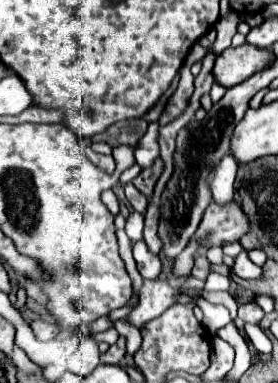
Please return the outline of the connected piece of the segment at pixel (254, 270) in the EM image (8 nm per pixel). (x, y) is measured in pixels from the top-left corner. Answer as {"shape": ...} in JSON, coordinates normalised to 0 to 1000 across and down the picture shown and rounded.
{"shape":[[[874,655],[874,661],[845,676],[838,713],[860,718],[867,728],[924,728],[924,723],[939,723],[939,697],[910,692],[903,676],[888,671],[888,655]]]}

